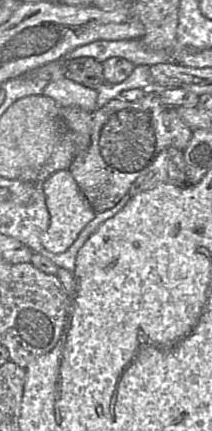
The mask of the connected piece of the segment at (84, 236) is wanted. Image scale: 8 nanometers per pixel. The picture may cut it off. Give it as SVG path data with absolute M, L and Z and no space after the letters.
M127 193L122 200L116 204L113 208L97 212L94 216L93 220L90 221L86 227L81 231L77 239L74 243L62 253L53 253L53 252L45 252L41 253L35 250L34 254L42 255L55 264L57 264L61 268L65 268L71 272L73 272L75 264L74 264L74 257L76 253L78 253L79 249L85 243L85 241L89 238L89 236L95 232L95 230L99 227L101 223L103 223L106 219L114 216L118 211L120 211L125 204L129 201L129 194Z

